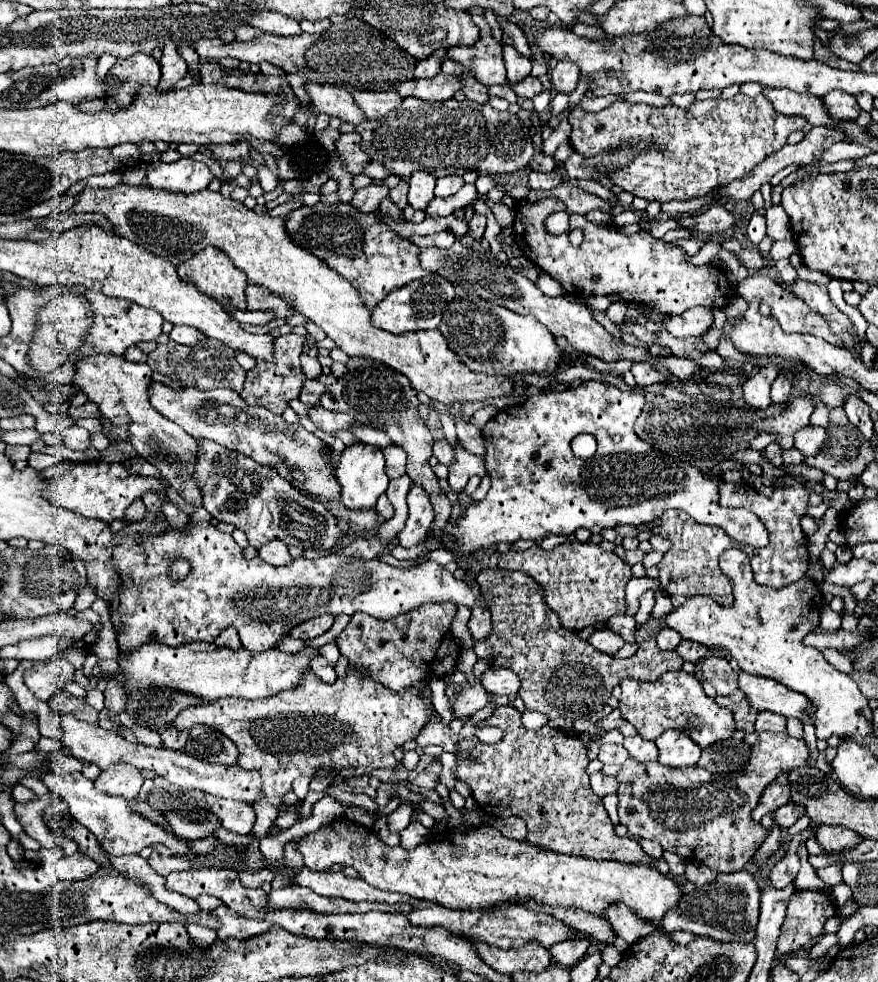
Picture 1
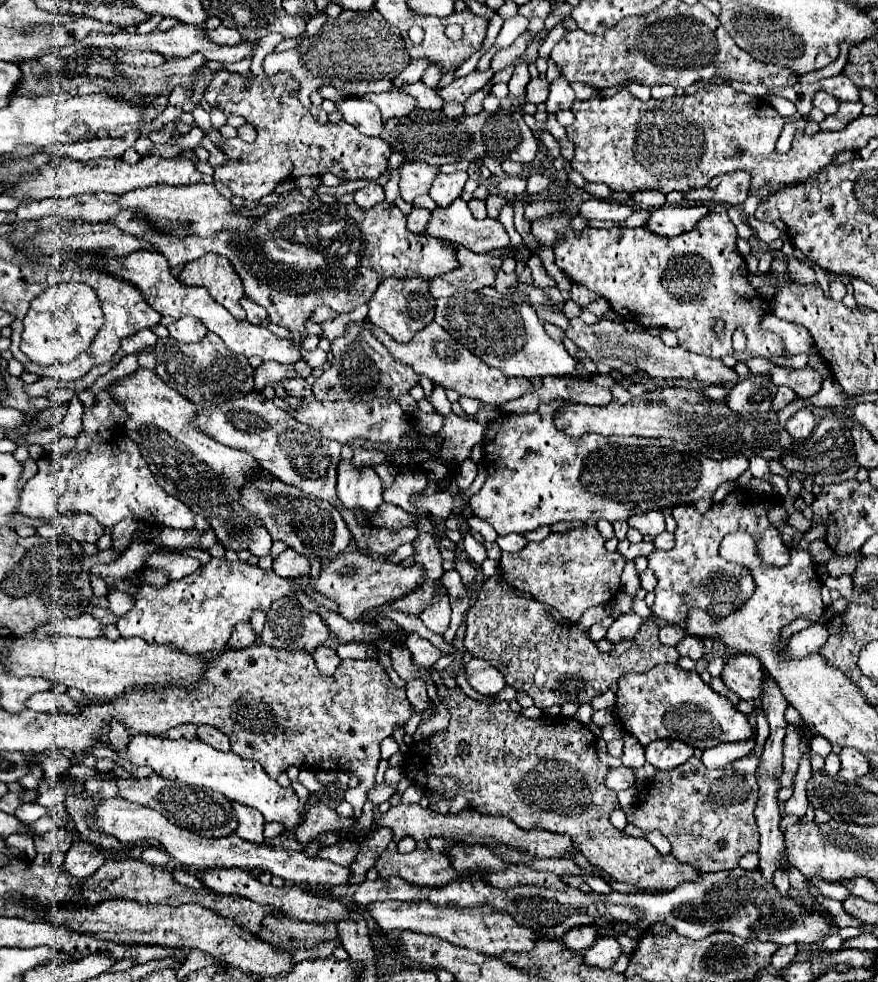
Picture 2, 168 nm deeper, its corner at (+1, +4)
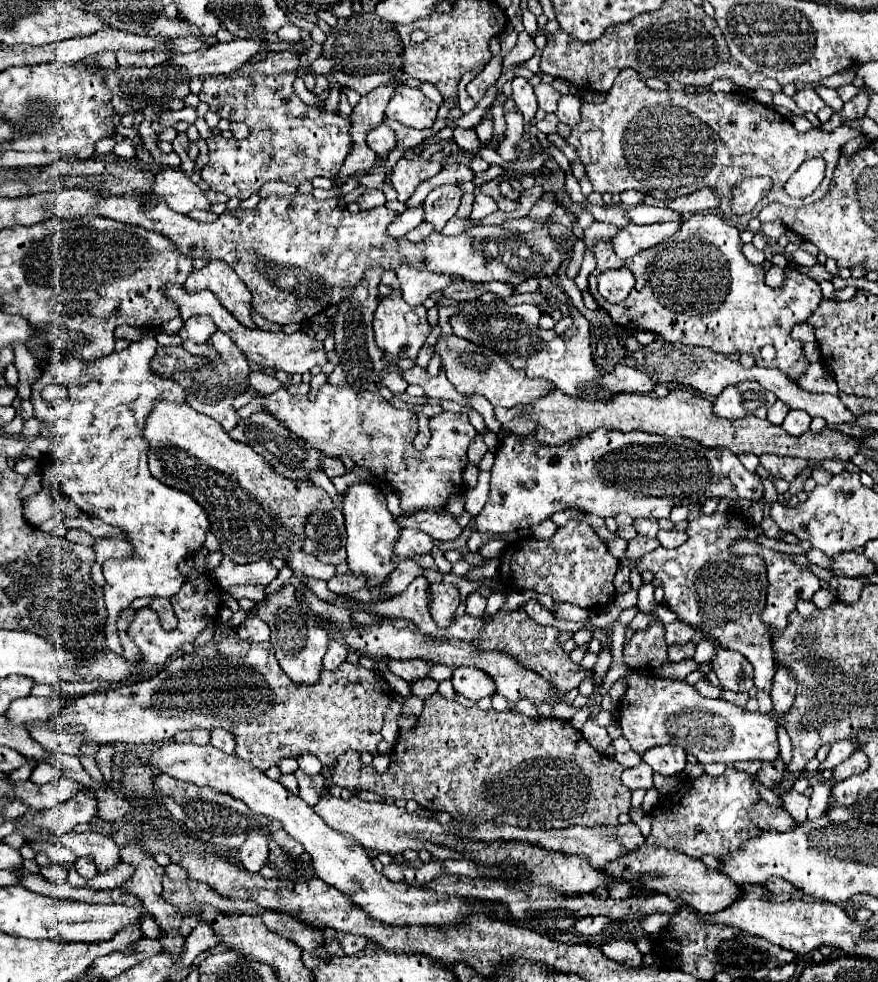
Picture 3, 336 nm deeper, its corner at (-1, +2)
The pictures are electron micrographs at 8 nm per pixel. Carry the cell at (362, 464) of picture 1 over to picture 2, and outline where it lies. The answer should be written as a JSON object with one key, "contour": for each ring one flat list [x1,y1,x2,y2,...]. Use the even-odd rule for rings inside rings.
{"contour":[[341,461,337,471,337,497,351,511,365,511,373,517,383,503,381,479,371,467,357,469,349,461]]}

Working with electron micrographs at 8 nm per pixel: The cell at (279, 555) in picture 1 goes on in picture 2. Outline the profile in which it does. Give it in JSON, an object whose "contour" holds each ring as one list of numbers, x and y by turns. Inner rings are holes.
{"contour":[[285,549,275,561,273,561,273,571,279,577,301,577,301,575,309,575,309,559,305,555,299,555,293,549]]}

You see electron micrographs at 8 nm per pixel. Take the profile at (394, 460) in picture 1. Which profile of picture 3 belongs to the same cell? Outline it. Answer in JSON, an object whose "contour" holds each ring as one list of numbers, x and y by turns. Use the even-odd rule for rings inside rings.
{"contour":[[325,457,325,459,321,461,321,467,323,467,323,471,327,473,329,479,341,477,341,475,345,475,345,471,347,471,341,459,331,459,331,457]]}

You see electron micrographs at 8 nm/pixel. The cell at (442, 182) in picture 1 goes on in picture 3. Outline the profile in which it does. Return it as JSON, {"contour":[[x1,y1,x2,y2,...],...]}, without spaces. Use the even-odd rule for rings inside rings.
{"contour":[[459,183,439,185,425,199,425,221,433,223,435,231,441,231,445,223,457,213,463,189]]}

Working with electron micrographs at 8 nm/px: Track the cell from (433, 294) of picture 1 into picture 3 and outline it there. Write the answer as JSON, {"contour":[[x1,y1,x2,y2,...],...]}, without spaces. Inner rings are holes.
{"contour":[[391,289,391,293,379,301,379,305,375,309,373,329,375,329,377,345,387,353,397,355,399,359,415,359,419,349,425,345,425,339,431,333,431,325,427,321,427,309,423,305,419,305,419,307,407,305,403,301,399,289]]}

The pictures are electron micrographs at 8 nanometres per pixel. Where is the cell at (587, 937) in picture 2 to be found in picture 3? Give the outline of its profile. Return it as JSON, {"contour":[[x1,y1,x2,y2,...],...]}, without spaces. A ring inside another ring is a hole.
{"contour":[[583,917,581,921,577,921,577,923,573,925,573,931,575,931,577,935,581,935,583,939,587,939,587,937,597,935,607,923,609,923,607,917]]}

